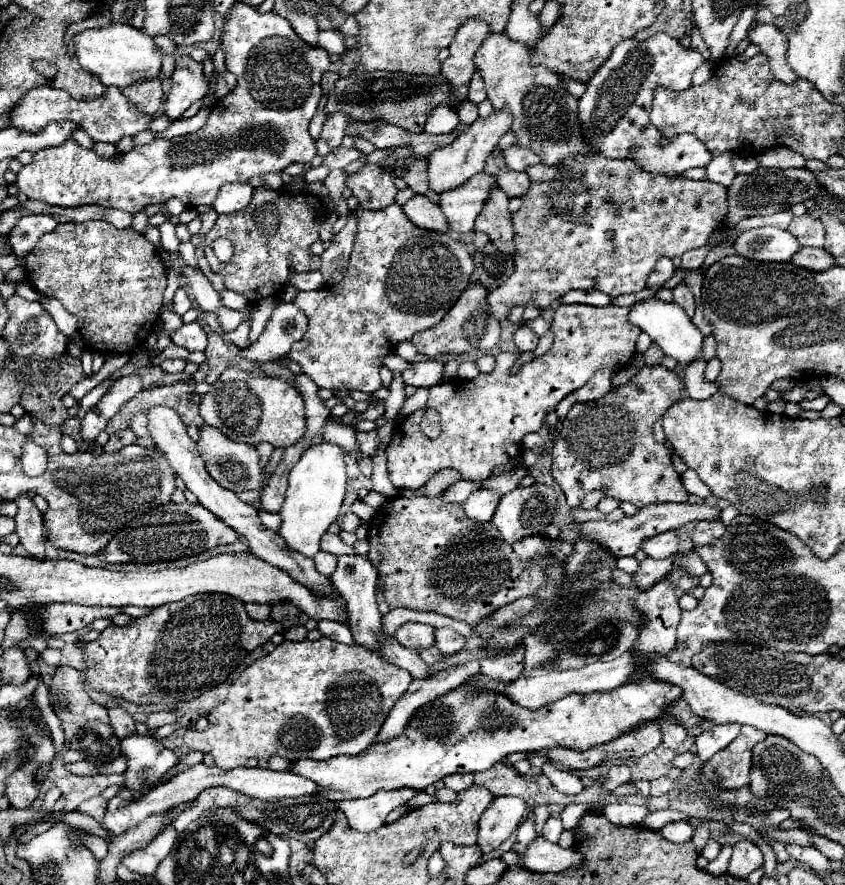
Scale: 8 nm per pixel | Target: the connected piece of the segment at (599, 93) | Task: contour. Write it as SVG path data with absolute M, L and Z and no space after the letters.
M665 33L653 35L647 41L621 41L607 63L587 83L587 91L579 99L579 119L583 119L583 131L589 143L609 159L633 159L643 171L653 175L681 175L687 169L705 167L711 161L711 153L701 141L685 133L661 145L661 133L649 123L655 87L671 91L689 89L691 75L703 61L699 51L683 49L677 39Z

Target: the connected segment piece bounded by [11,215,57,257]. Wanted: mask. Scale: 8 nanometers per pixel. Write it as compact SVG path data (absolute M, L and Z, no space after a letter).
M27 215L21 217L19 223L11 229L13 231L13 249L17 257L25 257L35 243L39 241L41 235L53 231L57 227L57 223L53 221L53 217L45 217L45 215Z

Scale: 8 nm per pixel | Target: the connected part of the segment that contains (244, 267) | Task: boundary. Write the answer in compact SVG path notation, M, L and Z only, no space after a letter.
M269 187L255 189L253 201L245 211L219 215L207 233L205 257L211 271L219 273L225 287L241 293L251 303L275 297L287 283L291 273L307 273L319 267L319 257L311 253L311 245L319 239L321 221L327 217L325 205L307 193L289 195Z

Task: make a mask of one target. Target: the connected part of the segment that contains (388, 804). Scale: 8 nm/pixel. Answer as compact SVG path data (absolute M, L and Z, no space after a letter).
M407 787L397 789L397 791L379 791L373 797L355 799L355 801L341 801L335 807L339 807L347 815L347 821L355 831L369 833L369 831L379 829L385 823L385 817L393 809L407 805L409 799L415 797L415 793L417 791L407 789Z

